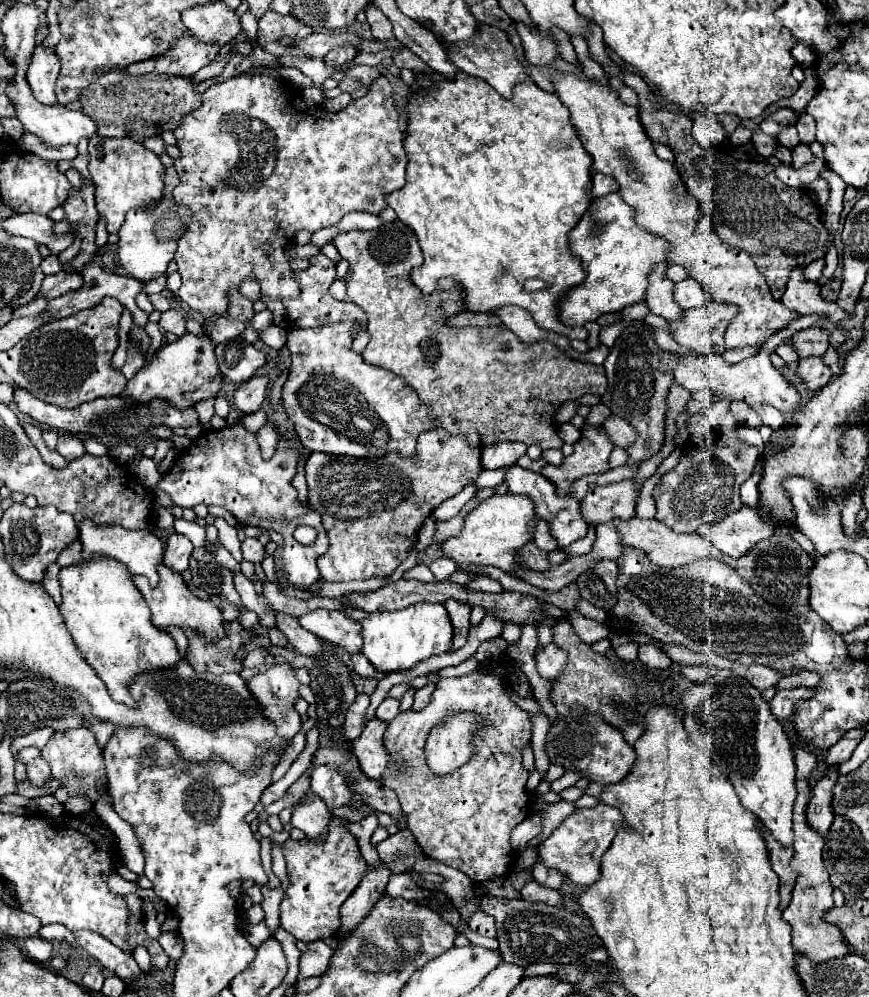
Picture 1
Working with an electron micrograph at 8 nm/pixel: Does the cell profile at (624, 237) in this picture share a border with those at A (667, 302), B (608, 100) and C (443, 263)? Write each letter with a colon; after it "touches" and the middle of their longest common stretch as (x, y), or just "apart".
A: touches (648, 277)
B: touches (642, 227)
C: touches (581, 267)

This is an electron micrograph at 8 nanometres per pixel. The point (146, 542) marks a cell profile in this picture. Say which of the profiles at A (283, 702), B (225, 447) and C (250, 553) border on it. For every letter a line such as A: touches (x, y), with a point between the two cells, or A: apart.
A: apart
B: apart
C: apart

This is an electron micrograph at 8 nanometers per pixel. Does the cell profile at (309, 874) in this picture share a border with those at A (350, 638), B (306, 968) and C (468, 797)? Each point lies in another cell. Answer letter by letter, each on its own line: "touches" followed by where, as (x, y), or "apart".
A: apart
B: touches (315, 940)
C: apart

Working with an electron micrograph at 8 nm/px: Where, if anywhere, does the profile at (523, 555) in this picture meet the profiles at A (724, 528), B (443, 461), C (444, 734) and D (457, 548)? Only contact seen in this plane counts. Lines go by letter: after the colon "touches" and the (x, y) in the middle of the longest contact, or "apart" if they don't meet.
A: apart
B: apart
C: apart
D: touches (520, 549)

